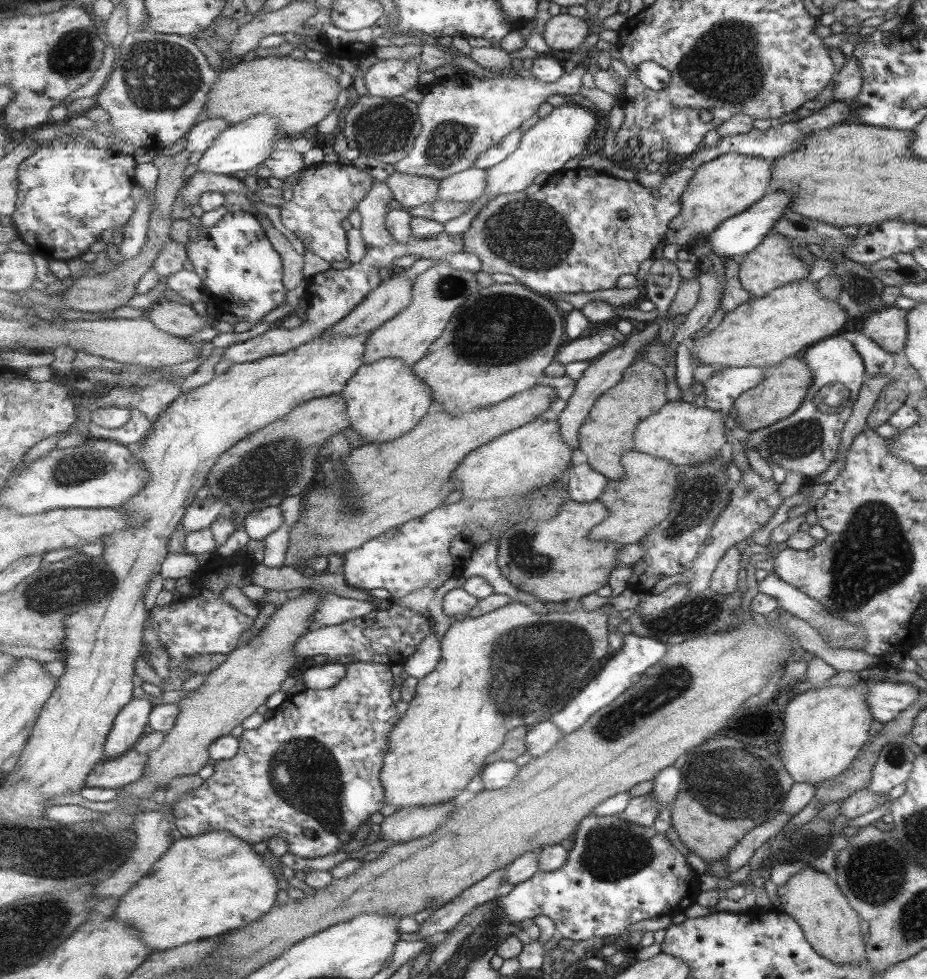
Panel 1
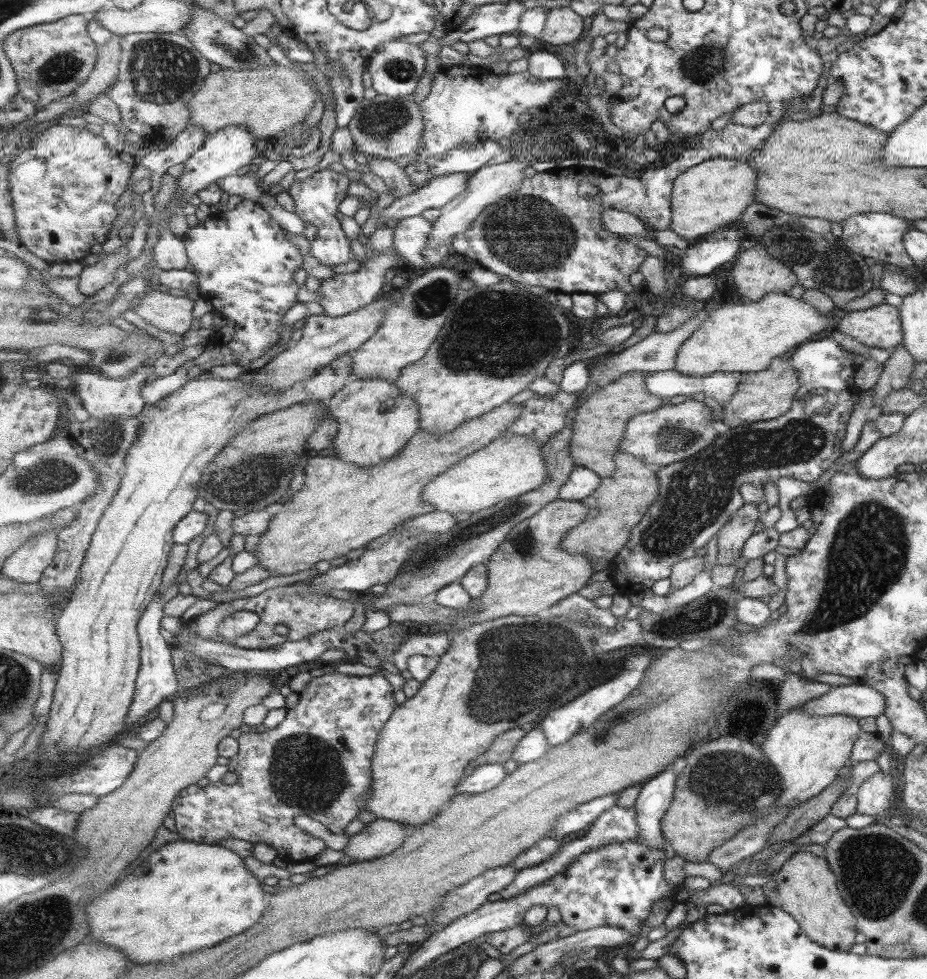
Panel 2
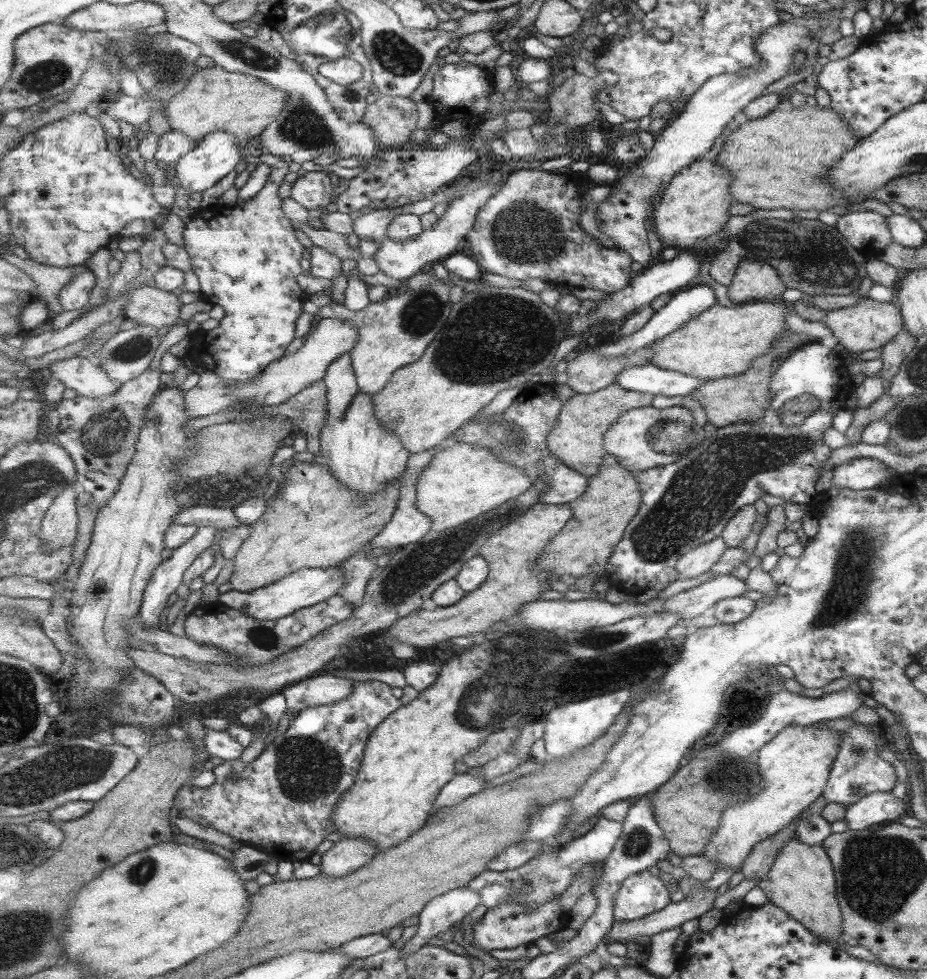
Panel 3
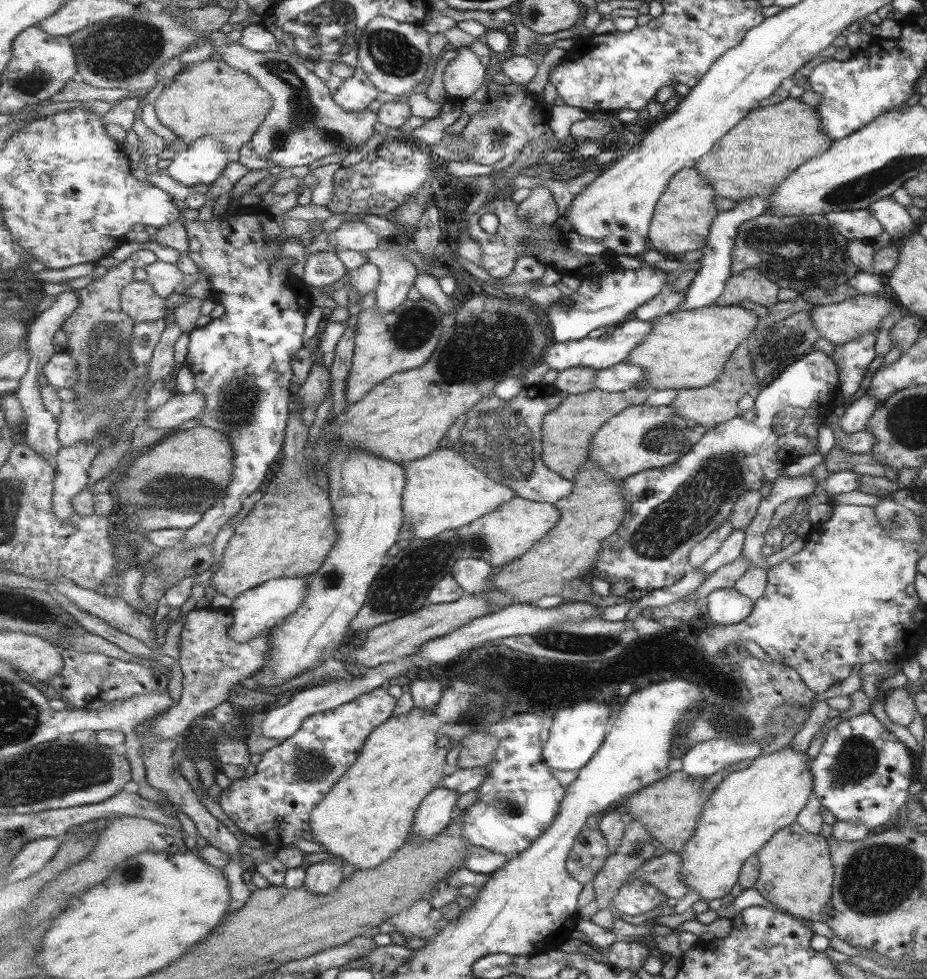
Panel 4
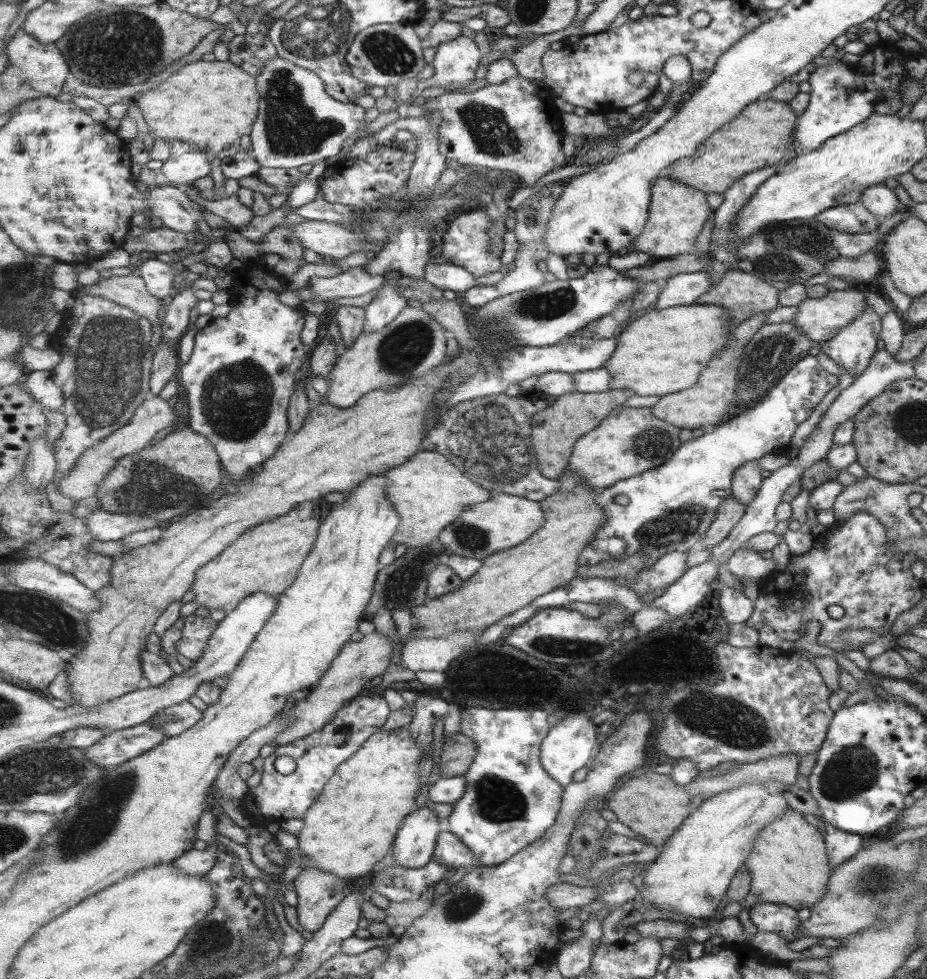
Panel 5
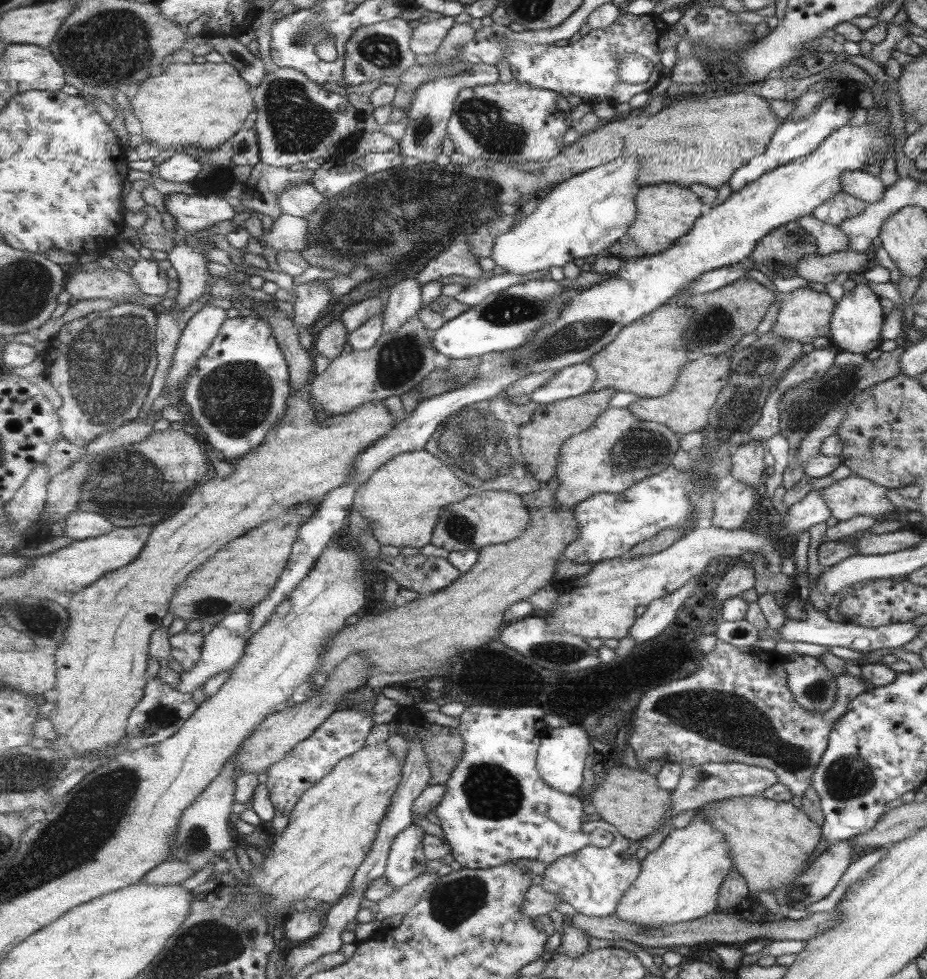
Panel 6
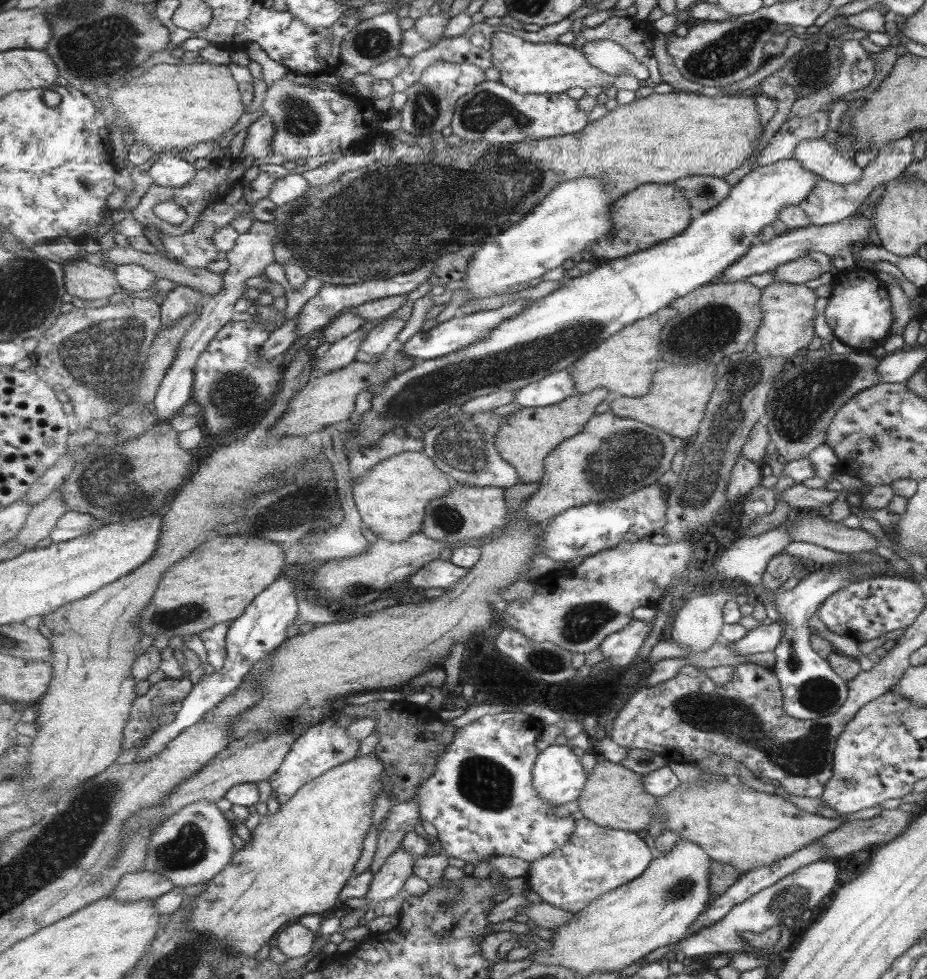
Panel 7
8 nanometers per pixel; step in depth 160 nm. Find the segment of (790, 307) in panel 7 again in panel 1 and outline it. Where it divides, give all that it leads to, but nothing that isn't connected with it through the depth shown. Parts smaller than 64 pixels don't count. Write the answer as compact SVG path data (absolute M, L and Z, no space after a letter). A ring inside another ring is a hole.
M889 308L863 318L860 330L885 352L903 350L908 338L907 311Z

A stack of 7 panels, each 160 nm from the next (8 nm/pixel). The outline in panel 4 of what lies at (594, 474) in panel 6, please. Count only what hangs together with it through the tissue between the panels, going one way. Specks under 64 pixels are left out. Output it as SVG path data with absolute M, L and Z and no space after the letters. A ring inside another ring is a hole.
M641 404L626 408L604 424L591 443L591 461L599 463L611 476L622 481L640 472L675 464L683 455L689 454L693 446L693 442L689 440L686 419L676 413L675 407L671 404L659 407Z

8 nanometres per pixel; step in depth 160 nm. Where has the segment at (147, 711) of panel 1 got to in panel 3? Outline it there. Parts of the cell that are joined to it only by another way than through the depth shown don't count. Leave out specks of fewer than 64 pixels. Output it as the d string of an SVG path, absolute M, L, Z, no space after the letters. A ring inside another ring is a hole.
M205 526L198 529L196 535L183 546L175 549L174 555L161 563L160 568L155 571L152 582L146 588L144 594L144 603L140 610L140 617L144 620L146 628L159 628L163 622L163 617L167 612L167 602L169 596L181 586L184 582L184 576L188 573L188 568L195 562L195 559L207 550L213 542L215 542L215 530L219 529L216 526Z

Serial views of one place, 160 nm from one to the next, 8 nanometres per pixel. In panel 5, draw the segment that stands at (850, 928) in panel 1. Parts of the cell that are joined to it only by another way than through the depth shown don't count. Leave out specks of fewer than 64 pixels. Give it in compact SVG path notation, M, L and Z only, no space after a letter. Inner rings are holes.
M788 807L756 838L756 848L746 863L752 872L753 884L745 904L753 906L766 902L797 911L799 908L810 909L828 892L829 863L824 835L807 823L801 813Z

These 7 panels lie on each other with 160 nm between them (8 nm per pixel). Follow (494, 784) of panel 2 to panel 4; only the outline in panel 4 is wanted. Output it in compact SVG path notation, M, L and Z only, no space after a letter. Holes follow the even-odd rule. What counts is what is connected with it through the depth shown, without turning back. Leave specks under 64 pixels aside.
M437 788L427 796L416 814L413 835L419 833L424 839L432 839L449 826L456 816L457 792L449 788Z

